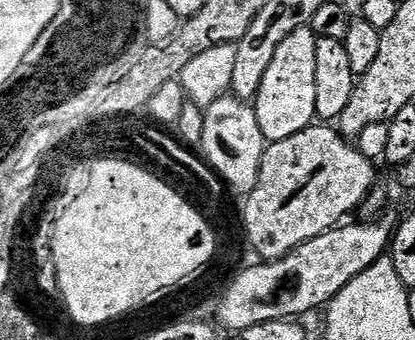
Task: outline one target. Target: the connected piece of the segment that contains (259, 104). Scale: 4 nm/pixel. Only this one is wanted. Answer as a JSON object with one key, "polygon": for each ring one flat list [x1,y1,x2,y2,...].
{"polygon":[[308,26,298,28,278,44,270,68,266,68,266,77,262,88,258,88,254,99,254,109,258,116,258,128,262,128,265,143,286,140,294,132,302,132,317,121,314,108,314,44,317,35]]}

